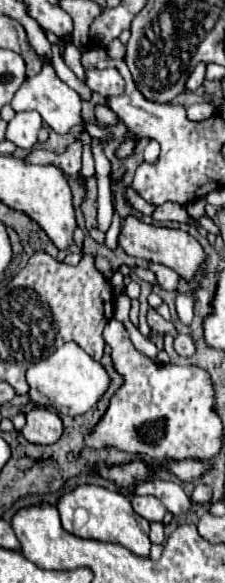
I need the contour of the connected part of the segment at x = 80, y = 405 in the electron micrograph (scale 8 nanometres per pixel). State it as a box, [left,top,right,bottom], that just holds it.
[27,341,111,417]

